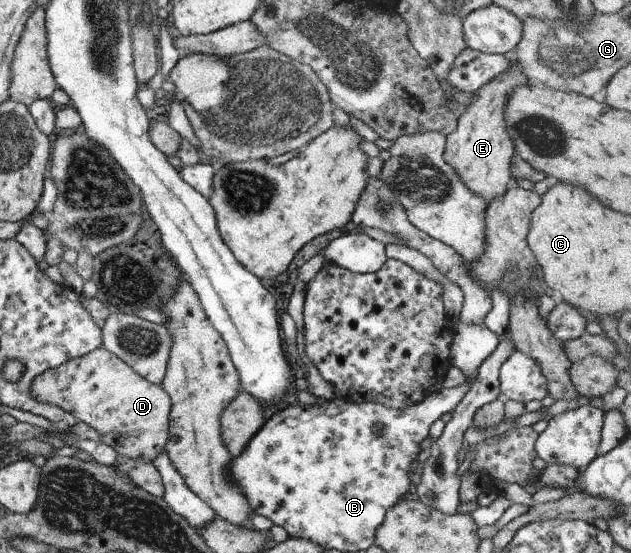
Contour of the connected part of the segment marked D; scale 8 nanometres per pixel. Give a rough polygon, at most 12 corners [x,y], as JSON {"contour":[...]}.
{"contour":[[104,347],[36,375],[30,395],[151,463],[171,407]]}

